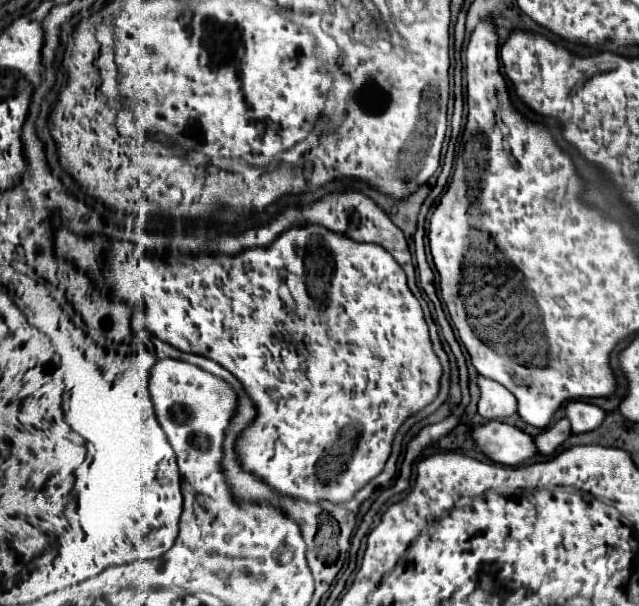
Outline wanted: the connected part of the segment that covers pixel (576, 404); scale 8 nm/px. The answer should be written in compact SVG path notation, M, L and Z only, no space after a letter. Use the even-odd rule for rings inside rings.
M569 401L565 405L565 411L571 421L573 433L587 433L597 429L603 425L603 421L609 415L605 409L591 403L583 403L583 401Z

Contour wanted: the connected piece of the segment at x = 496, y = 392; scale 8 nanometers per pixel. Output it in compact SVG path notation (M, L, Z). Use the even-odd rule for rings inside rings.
M479 377L479 389L481 389L479 415L483 419L493 421L517 415L517 399L501 383L495 383L493 379L487 377Z

